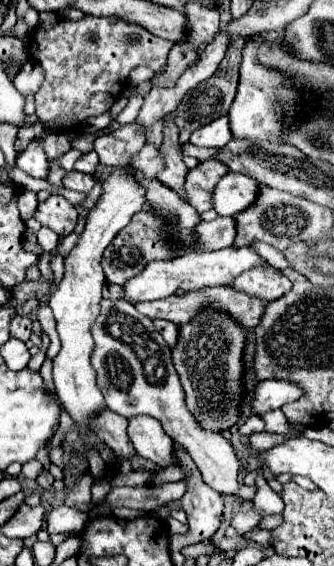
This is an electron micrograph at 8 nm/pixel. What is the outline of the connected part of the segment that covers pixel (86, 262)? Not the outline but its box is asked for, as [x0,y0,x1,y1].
[49,144,163,444]

